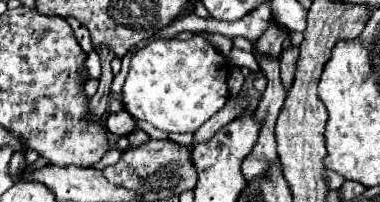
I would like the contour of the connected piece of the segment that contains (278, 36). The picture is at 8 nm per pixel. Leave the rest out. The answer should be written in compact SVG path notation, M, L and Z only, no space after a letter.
M271 25L261 37L259 37L259 41L255 43L255 49L261 53L261 55L275 55L275 57L279 57L279 53L283 51L283 41L285 41L285 37L289 35L289 31L287 29L283 29L281 25Z

